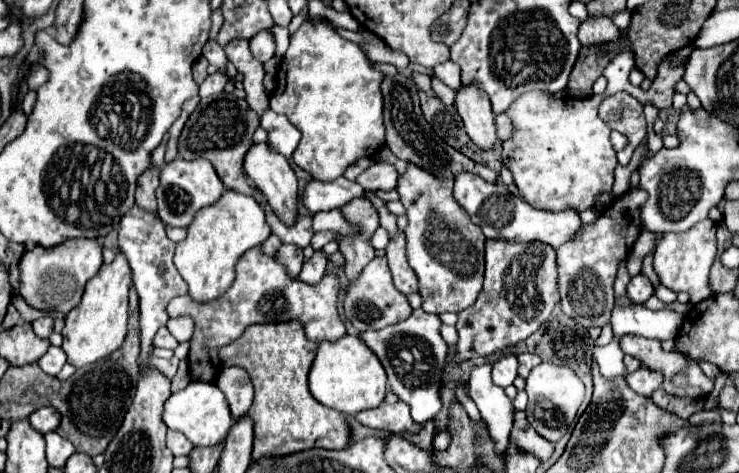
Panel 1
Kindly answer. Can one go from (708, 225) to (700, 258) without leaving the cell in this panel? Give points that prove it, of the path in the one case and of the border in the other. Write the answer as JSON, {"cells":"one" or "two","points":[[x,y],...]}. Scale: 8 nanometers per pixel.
{"cells":"one","points":[[700,248]]}

